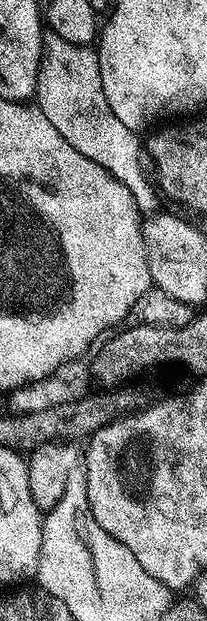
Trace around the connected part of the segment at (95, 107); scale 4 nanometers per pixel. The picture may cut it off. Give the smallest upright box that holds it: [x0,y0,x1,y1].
[34,31,161,214]

